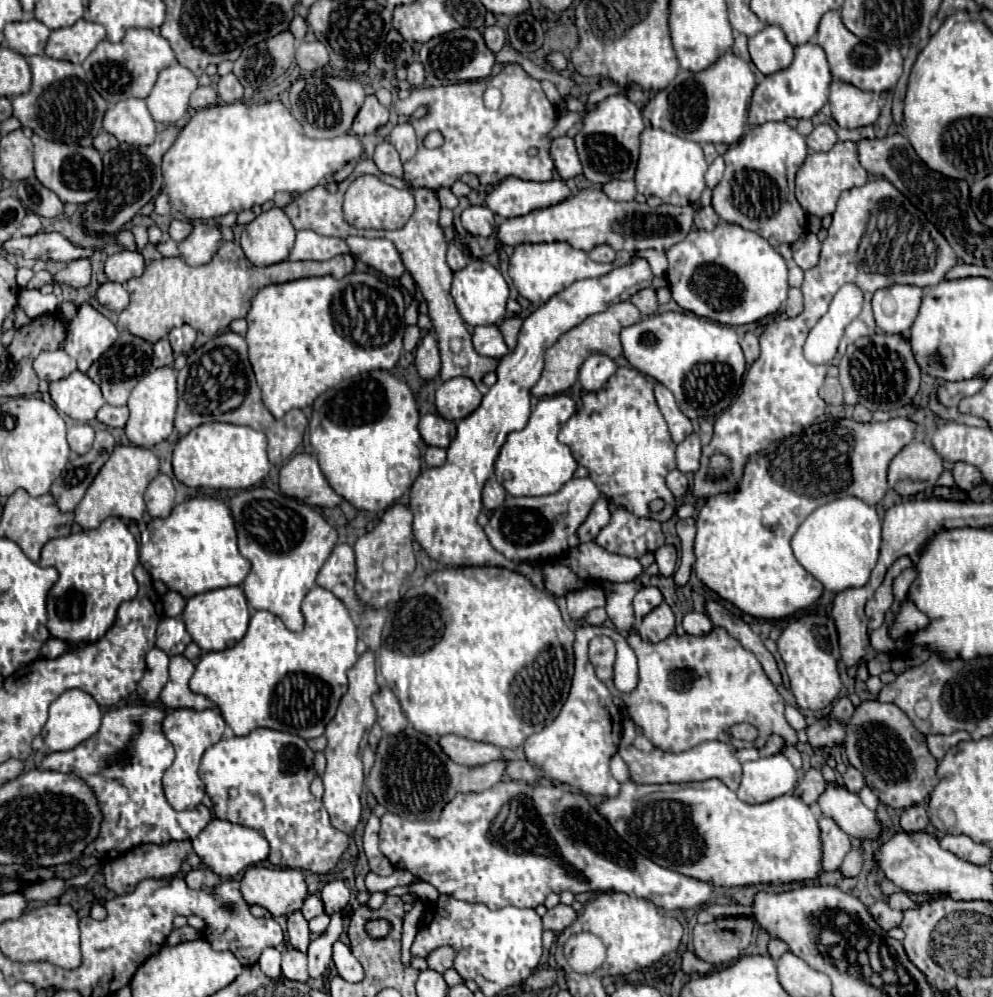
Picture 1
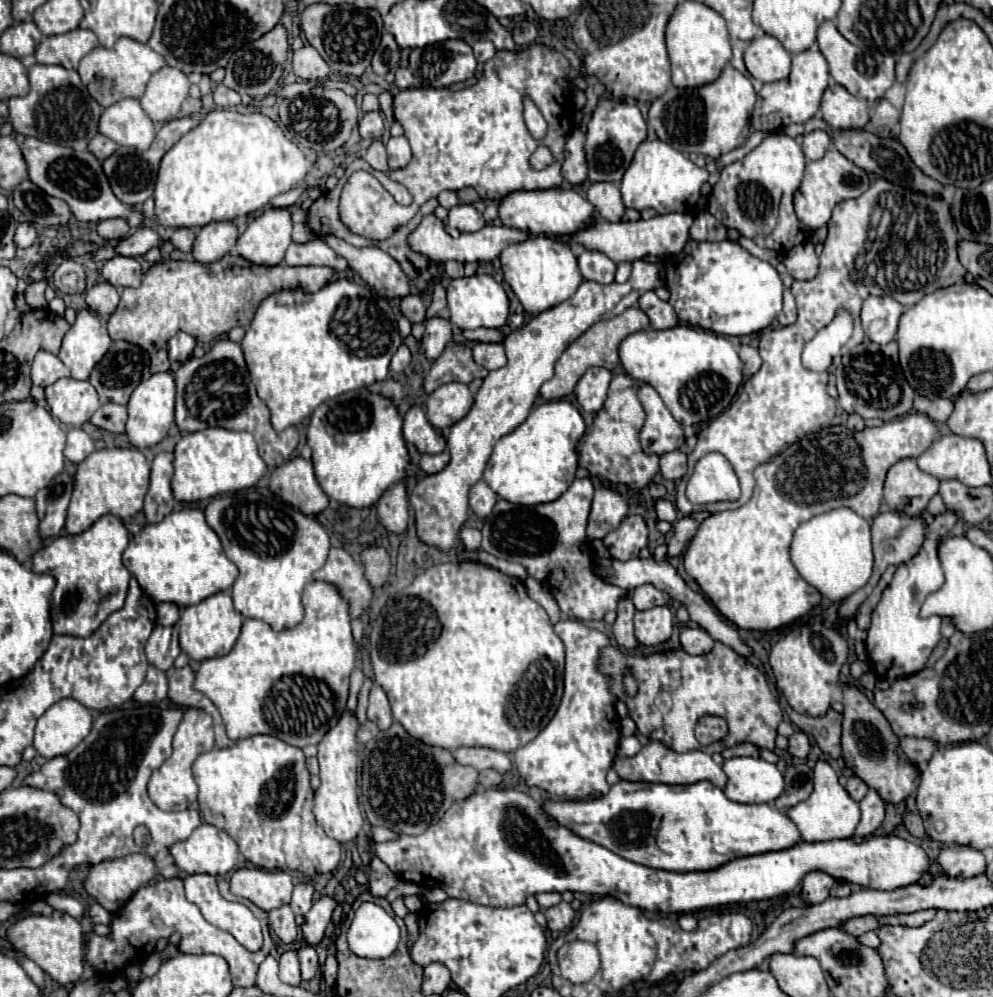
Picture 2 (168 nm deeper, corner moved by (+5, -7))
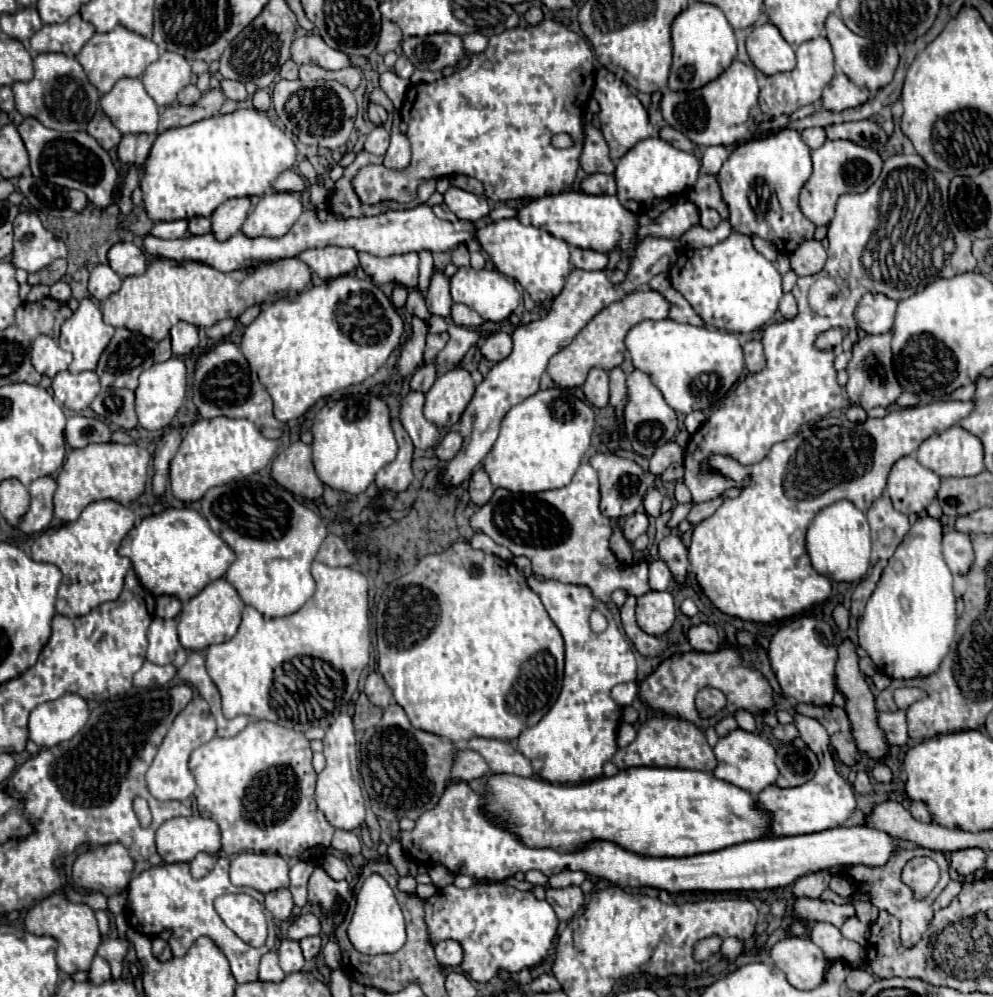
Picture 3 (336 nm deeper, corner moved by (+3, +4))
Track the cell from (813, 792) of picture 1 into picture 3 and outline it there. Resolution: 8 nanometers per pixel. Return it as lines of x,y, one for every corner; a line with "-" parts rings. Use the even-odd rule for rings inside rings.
782,744
778,748
776,766
780,770
776,786
792,788
812,780
818,768
818,758
810,748
796,748
792,744

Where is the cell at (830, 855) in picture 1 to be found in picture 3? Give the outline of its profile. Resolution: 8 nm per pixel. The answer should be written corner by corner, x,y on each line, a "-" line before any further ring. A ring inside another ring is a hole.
812,872
812,874
798,878
792,890
794,890
794,896
798,896
798,898
802,898
802,896
820,898
820,894
828,886
828,882
830,882
830,872

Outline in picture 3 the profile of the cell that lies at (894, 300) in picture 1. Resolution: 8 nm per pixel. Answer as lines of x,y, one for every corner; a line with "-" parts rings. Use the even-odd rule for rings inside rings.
866,294
860,300
860,306
856,306
854,318
858,328
862,328
866,334
884,334
892,330
894,312
896,312
894,300
882,294

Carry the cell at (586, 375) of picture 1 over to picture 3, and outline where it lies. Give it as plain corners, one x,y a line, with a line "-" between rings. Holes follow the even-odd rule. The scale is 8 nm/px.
592,368
588,372
588,378
582,386
586,400
598,408
604,408
608,404
608,372
600,368

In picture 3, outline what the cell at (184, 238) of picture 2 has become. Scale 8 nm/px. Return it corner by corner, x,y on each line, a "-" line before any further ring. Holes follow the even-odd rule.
196,216
196,218
190,218
188,220
188,228
190,228
190,234
208,234
212,230
212,222
210,218
202,218
202,216

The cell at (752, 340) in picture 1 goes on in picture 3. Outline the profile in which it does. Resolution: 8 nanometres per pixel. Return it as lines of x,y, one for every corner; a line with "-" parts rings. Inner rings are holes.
750,340
748,344
744,344
744,364
750,372
760,372
764,368
766,358
760,340

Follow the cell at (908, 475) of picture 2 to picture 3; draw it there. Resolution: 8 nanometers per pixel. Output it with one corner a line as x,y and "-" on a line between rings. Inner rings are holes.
914,456
900,458
888,476
888,494
898,512
918,514
934,498
940,488
940,478
924,468

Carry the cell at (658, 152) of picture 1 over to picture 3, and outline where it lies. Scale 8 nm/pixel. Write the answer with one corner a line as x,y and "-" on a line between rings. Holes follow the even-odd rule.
646,138
618,160
614,172
618,190
616,196
626,210
634,214
644,214
652,206
652,200
688,192
694,186
698,172
700,162
694,158
694,154
682,152
660,138

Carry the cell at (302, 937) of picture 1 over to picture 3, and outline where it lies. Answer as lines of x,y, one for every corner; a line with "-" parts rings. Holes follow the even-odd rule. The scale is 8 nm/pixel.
280,888
280,890
276,890
276,892
268,892
264,904
266,904
268,912
270,912
276,920
288,920
290,914
292,914
292,908
294,908
292,894
288,892
288,888

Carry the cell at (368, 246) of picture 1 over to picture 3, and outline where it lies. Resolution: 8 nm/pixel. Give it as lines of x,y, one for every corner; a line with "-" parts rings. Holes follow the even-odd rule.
360,252
360,264
364,272
378,284
394,282
402,284
408,290
416,290
418,286
418,254
394,254
388,258
378,258
366,252

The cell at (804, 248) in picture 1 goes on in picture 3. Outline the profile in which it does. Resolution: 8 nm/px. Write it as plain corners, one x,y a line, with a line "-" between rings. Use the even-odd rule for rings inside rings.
806,240
796,252
790,254
792,270
798,276
818,274
826,264
826,250
818,240

